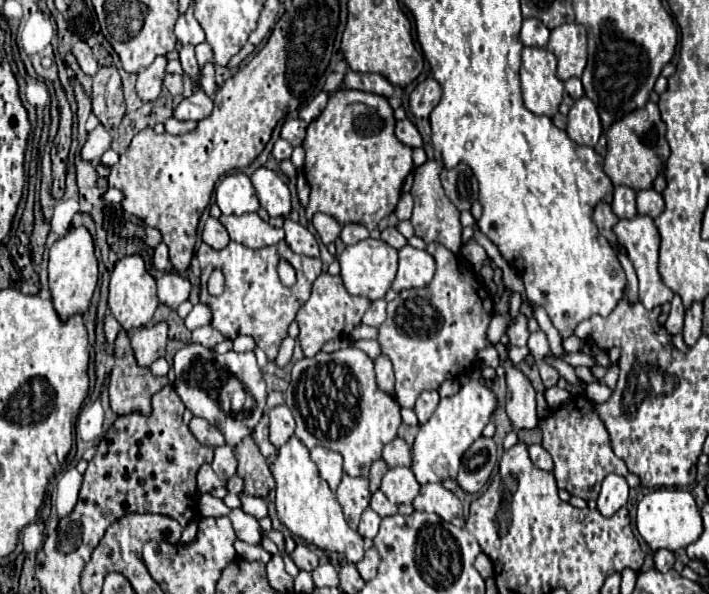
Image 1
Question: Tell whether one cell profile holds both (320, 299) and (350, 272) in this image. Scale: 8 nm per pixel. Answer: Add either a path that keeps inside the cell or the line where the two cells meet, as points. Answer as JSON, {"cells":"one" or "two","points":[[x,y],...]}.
{"cells":"two","points":[[340,274],[341,279],[343,280],[343,285],[345,286],[345,289],[347,290],[347,293],[349,293],[349,295],[367,298],[371,301]]}

